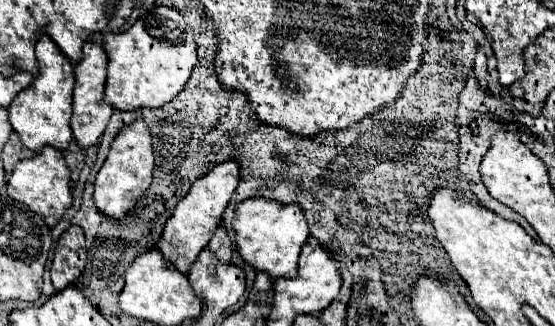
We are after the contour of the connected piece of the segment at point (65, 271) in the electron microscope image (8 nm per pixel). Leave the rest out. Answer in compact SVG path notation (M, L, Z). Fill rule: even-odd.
M70 226L58 242L52 260L52 284L58 290L72 284L86 268L86 246L84 232L80 226Z

